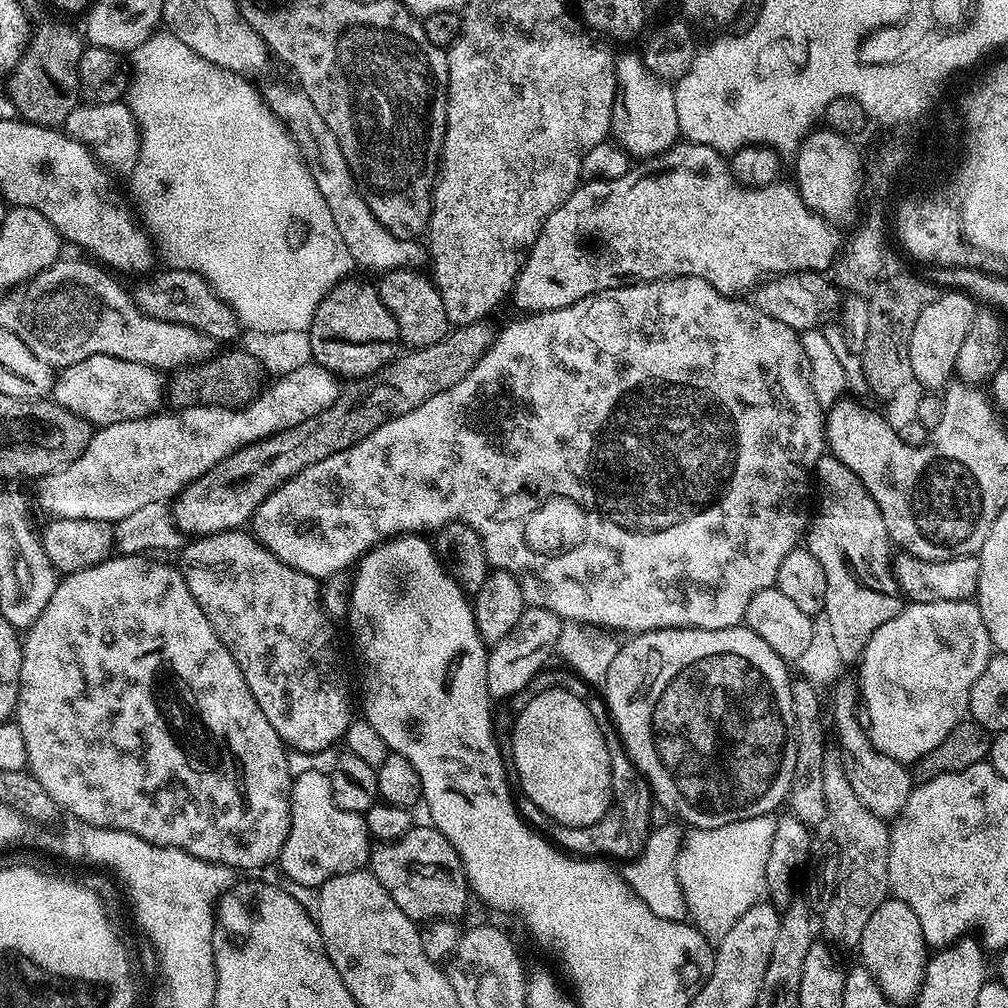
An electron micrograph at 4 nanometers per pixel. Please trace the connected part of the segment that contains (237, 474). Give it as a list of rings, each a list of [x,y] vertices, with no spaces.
[[[266,439],[240,448],[232,456],[212,467],[206,474],[199,476],[179,493],[172,504],[173,520],[183,535],[199,538],[214,533],[234,532],[243,529],[256,513],[256,508],[277,487],[268,482],[256,484],[256,478],[272,480],[270,468],[278,468],[278,462],[266,458]]]

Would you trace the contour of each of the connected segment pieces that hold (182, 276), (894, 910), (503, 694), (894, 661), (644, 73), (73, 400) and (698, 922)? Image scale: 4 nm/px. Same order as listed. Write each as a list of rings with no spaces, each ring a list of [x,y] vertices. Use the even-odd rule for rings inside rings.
[[[173,268],[163,270],[153,280],[144,280],[134,288],[134,299],[144,315],[155,320],[165,320],[171,324],[181,324],[209,336],[211,340],[223,342],[232,340],[239,332],[242,325],[232,313],[232,307],[221,300],[220,295],[204,281],[196,272]]]
[[[889,898],[870,914],[870,922],[866,922],[866,930],[862,930],[862,938],[858,955],[861,956],[863,967],[874,974],[880,989],[893,1005],[911,1005],[924,981],[924,965],[928,963],[930,949],[924,943],[922,926],[918,926],[918,918],[906,902]]]
[[[525,607],[514,628],[496,644],[488,648],[486,686],[493,701],[507,701],[515,692],[522,692],[531,680],[545,667],[556,652],[556,643],[562,634],[565,621],[545,608]]]
[[[971,599],[943,600],[942,602],[909,603],[907,614],[890,618],[869,638],[864,654],[858,661],[860,684],[858,692],[862,704],[868,707],[866,731],[872,744],[882,754],[901,762],[921,760],[942,738],[954,730],[969,715],[968,699],[978,674],[991,662],[994,655],[992,640],[982,622],[979,604]]]
[[[628,52],[624,57],[621,55],[616,62],[616,97],[612,107],[610,136],[632,158],[658,156],[681,139],[673,85],[650,72],[637,53],[635,56]]]
[[[91,356],[69,368],[59,369],[50,393],[58,406],[81,416],[93,426],[103,426],[127,420],[142,420],[151,416],[166,396],[166,380],[157,369],[126,362],[113,356]]]
[[[755,816],[738,822],[730,822],[717,828],[697,828],[683,837],[680,854],[676,859],[676,873],[680,879],[680,889],[684,891],[684,902],[691,923],[709,938],[719,938],[740,918],[746,910],[762,900],[766,889],[766,858],[770,858],[770,842],[774,842],[776,816]]]

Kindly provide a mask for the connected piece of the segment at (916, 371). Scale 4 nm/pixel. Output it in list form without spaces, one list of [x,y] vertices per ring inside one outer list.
[[[944,290],[937,295],[934,302],[930,302],[930,306],[922,310],[922,314],[918,314],[918,322],[914,322],[914,330],[910,334],[910,370],[917,385],[920,383],[924,390],[940,390],[953,379],[958,350],[966,338],[966,330],[970,330],[970,322],[974,322],[977,310],[977,301],[966,293]]]

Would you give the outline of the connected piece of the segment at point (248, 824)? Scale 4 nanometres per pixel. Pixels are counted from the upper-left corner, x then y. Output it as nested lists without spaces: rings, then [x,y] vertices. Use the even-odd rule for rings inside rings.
[[[116,554],[100,564],[83,568],[77,572],[67,573],[57,583],[50,602],[46,602],[46,610],[42,610],[42,614],[38,614],[38,618],[33,622],[31,628],[23,633],[22,647],[20,649],[20,653],[22,654],[20,693],[16,699],[14,723],[22,730],[22,742],[26,744],[26,758],[28,759],[27,771],[31,772],[34,778],[38,778],[38,782],[42,782],[42,790],[46,790],[46,794],[50,794],[50,798],[54,798],[56,805],[63,809],[63,811],[65,808],[70,815],[77,816],[80,819],[77,821],[81,825],[94,828],[113,828],[114,830],[129,832],[151,844],[157,844],[163,848],[177,848],[194,858],[202,858],[212,864],[222,864],[225,868],[231,868],[233,870],[239,870],[239,868],[260,868],[263,864],[270,863],[271,860],[272,863],[279,861],[280,851],[286,842],[286,834],[290,830],[290,798],[288,795],[292,793],[294,776],[293,773],[288,773],[289,749],[286,747],[284,741],[281,740],[278,730],[274,730],[274,726],[270,726],[270,722],[266,722],[266,714],[262,714],[262,710],[258,706],[254,694],[248,692],[246,678],[242,674],[238,662],[234,662],[230,650],[220,641],[218,634],[214,630],[214,626],[210,626],[206,614],[202,614],[202,606],[198,606],[198,602],[194,602],[194,594],[190,594],[190,590],[186,586],[184,576],[181,574],[179,567],[172,565],[171,568],[168,564],[159,564],[156,560],[148,559],[152,558],[144,554],[134,556]]]

